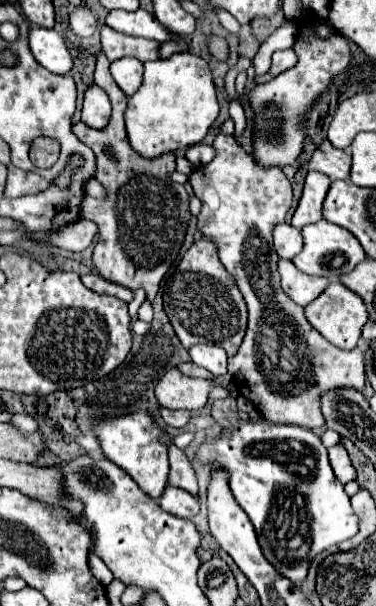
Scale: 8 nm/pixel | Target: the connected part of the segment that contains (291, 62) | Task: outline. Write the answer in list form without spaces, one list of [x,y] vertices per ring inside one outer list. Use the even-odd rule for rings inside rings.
[[[289,48],[289,50],[279,50],[279,52],[273,54],[273,64],[271,64],[271,70],[269,70],[269,72],[277,76],[277,74],[293,68],[295,64],[297,64],[297,54],[295,54],[293,48]]]

